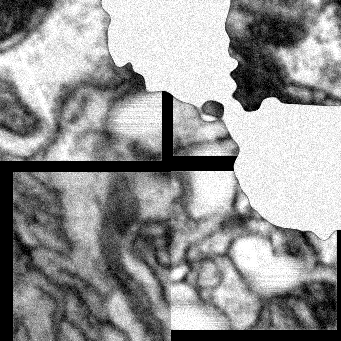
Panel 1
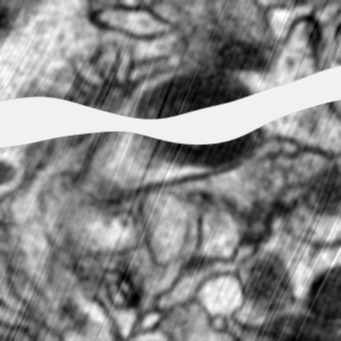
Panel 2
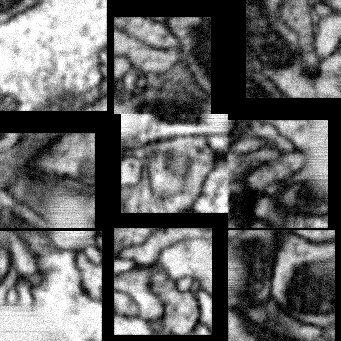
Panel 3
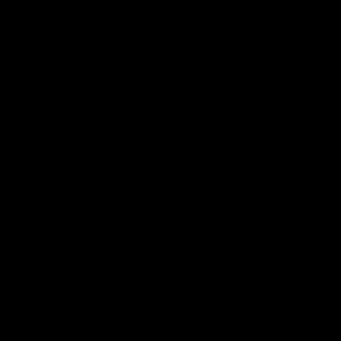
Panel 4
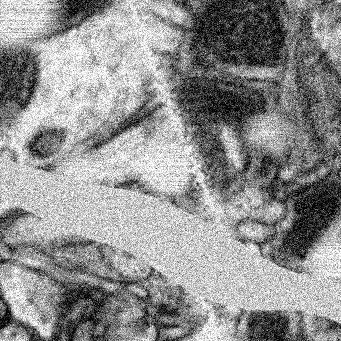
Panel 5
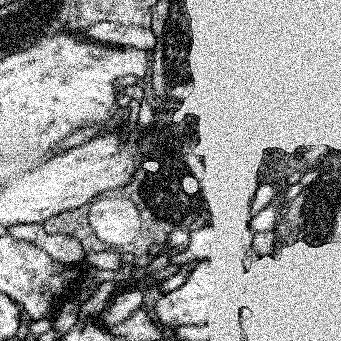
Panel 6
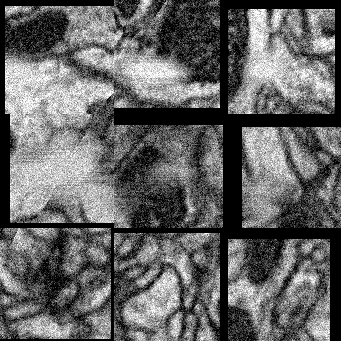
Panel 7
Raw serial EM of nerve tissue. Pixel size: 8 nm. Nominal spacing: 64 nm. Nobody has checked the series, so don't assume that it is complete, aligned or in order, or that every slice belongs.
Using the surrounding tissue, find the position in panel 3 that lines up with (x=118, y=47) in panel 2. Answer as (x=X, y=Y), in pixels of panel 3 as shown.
(x=132, y=54)

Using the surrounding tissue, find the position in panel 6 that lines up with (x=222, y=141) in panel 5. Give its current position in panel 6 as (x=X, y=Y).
(x=189, y=169)

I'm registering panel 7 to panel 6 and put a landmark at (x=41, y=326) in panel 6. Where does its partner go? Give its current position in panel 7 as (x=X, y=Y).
(x=12, y=300)

